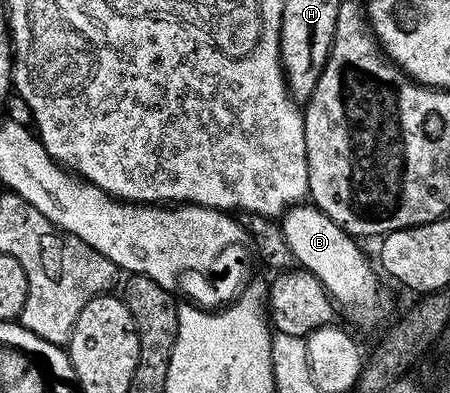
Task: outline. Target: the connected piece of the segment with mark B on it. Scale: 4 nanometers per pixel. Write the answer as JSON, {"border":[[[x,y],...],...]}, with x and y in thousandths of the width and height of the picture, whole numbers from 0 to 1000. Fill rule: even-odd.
{"border":[[[689,514],[638,532],[624,552],[633,616],[651,636],[656,672],[676,692],[693,692],[709,710],[729,753],[798,824],[824,835],[869,794],[869,763],[842,715],[836,674],[798,634],[800,613],[776,598],[740,555]],[[833,682],[836,692],[833,695]],[[762,781],[762,784],[760,784]]]}

